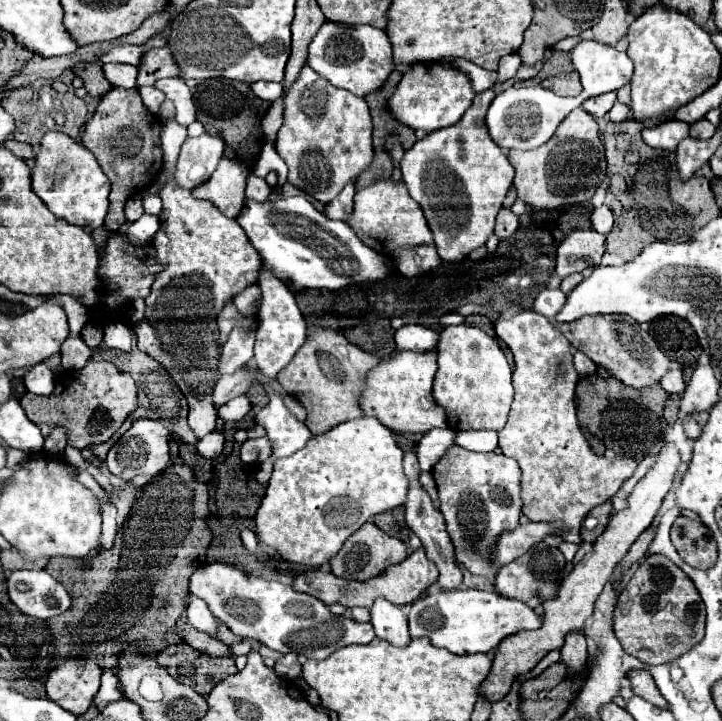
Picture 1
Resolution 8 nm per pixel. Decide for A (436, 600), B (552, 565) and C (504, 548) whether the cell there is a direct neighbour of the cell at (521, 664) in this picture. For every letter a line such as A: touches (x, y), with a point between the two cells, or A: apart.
A: touches (517, 632)
B: touches (556, 593)
C: apart

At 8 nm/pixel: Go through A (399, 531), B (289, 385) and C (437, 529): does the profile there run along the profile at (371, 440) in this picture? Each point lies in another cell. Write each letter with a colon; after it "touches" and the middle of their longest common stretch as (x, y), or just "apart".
A: touches (386, 511)
B: touches (337, 424)
C: touches (405, 477)

